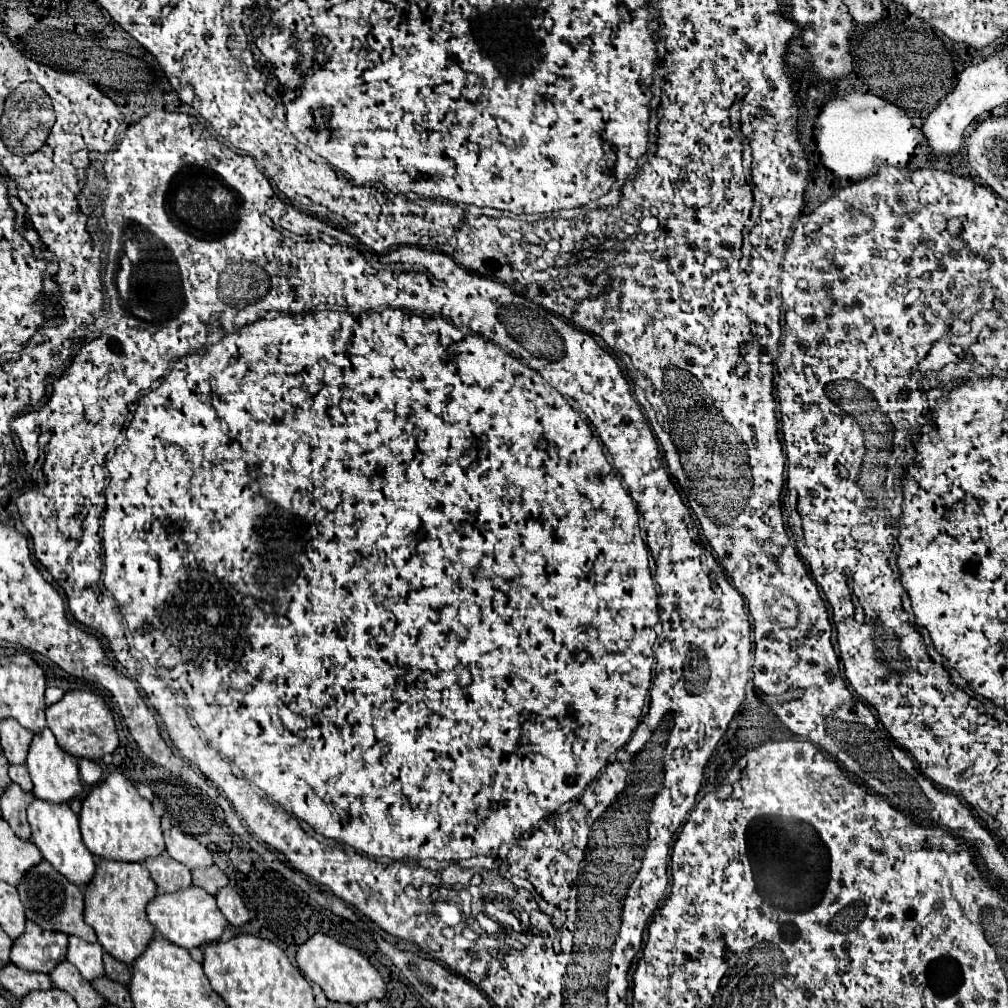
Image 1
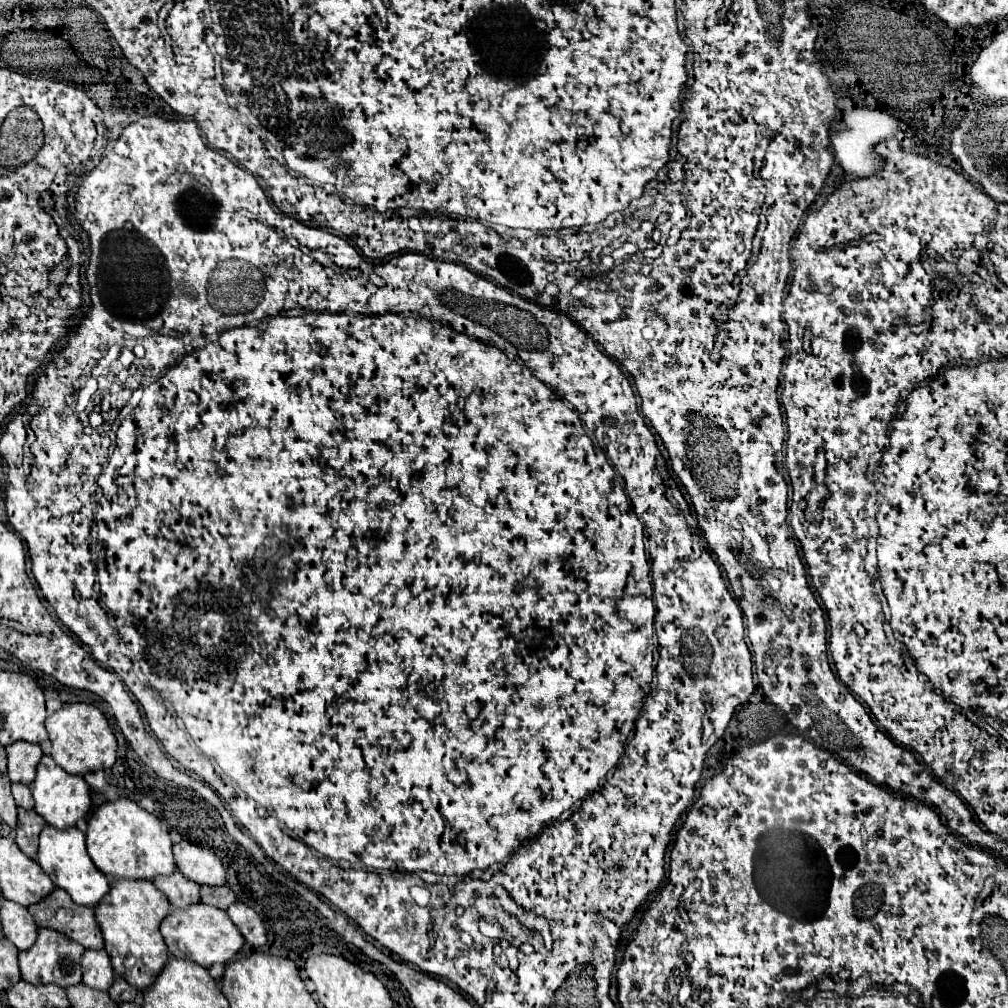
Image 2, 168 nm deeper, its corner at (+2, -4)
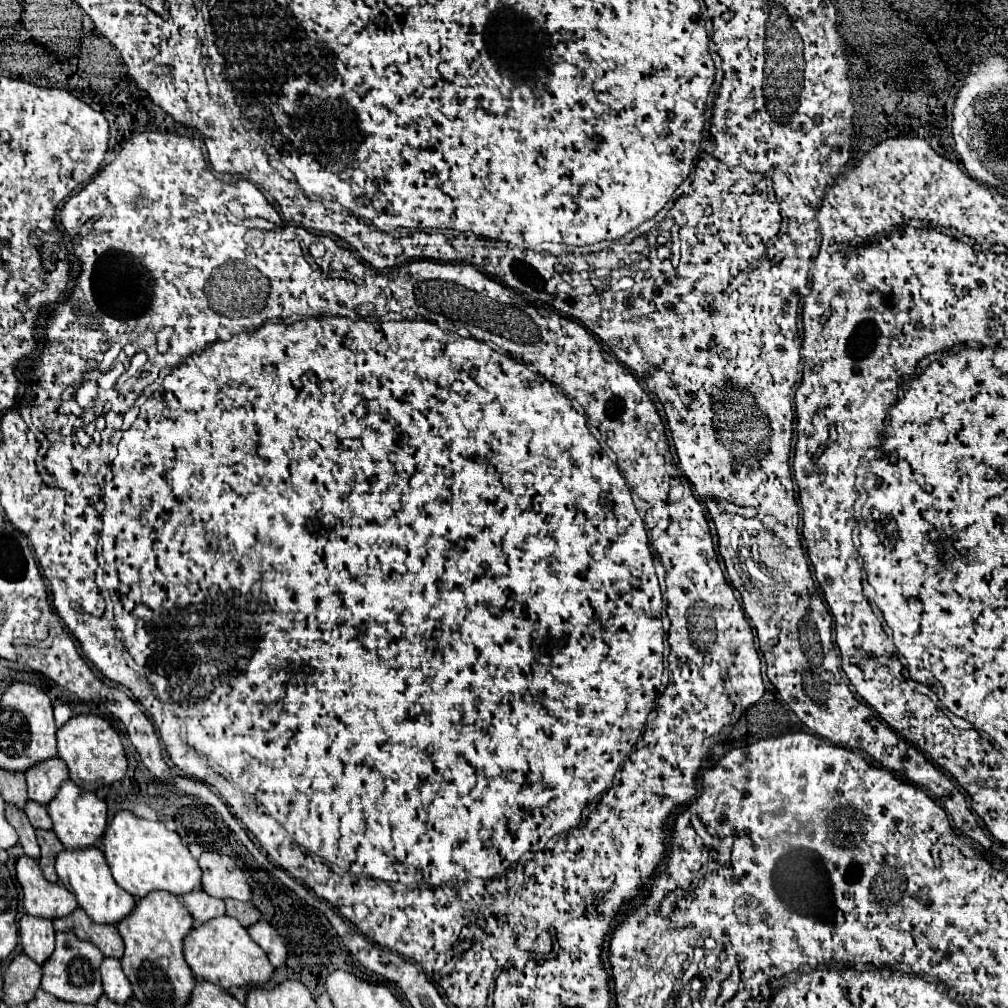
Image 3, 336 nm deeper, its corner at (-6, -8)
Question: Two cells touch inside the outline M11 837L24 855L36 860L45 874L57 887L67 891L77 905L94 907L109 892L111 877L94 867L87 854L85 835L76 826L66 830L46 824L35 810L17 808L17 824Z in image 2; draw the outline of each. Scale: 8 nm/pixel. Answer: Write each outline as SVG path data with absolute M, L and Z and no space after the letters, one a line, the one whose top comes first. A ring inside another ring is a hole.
M17 808L17 824L12 830L11 837L14 838L19 850L30 859L36 860L39 834L45 824L45 819L42 819L35 810Z
M45 824L39 834L36 861L57 887L67 891L77 905L94 907L109 892L111 877L94 867L87 854L85 835L76 826L66 830Z

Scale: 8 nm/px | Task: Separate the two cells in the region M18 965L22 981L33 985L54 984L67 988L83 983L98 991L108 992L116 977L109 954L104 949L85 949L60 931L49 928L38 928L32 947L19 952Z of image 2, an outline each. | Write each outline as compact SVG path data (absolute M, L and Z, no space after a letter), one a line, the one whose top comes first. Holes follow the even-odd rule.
M38 928L32 947L19 952L18 955L22 981L33 985L54 984L64 988L82 983L80 958L85 950L83 945L69 939L60 931Z
M86 949L80 958L82 983L98 991L108 992L112 987L115 970L104 949Z

